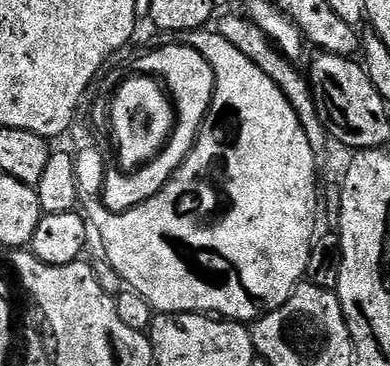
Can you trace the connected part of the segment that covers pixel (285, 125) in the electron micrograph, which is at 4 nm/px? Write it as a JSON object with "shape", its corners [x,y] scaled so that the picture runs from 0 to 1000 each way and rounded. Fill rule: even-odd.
{"shape":[[[513,82],[505,87],[456,90],[454,117],[464,126],[485,126],[505,137],[536,169],[536,180],[551,194],[551,268],[521,339],[510,347],[510,372],[490,402],[490,415],[474,432],[474,443],[449,470],[449,478],[421,503],[413,522],[390,546],[354,557],[333,568],[328,579],[256,577],[244,612],[254,620],[254,645],[264,653],[264,689],[272,716],[285,721],[290,738],[308,751],[318,779],[333,795],[362,803],[387,828],[400,855],[433,852],[508,852],[513,858],[549,858],[562,869],[579,869],[605,880],[651,880],[667,863],[731,836],[731,825],[751,803],[751,792],[779,773],[787,751],[787,645],[797,645],[797,536],[813,519],[813,423],[792,399],[792,380],[782,372],[782,355],[764,328],[751,290],[733,273],[731,257],[608,126],[577,104],[567,104],[559,82]]]}

